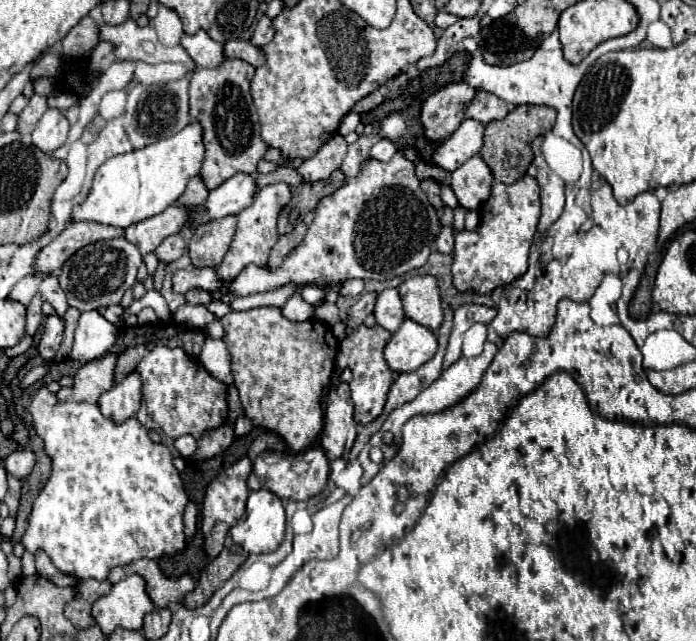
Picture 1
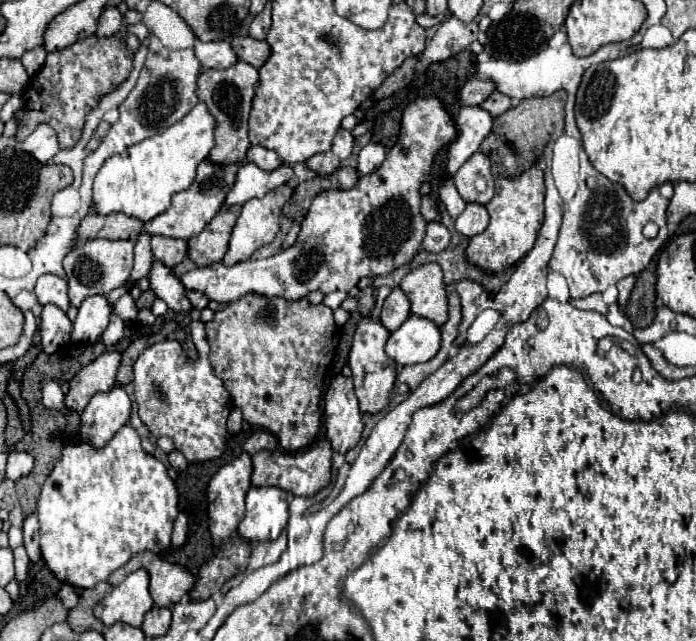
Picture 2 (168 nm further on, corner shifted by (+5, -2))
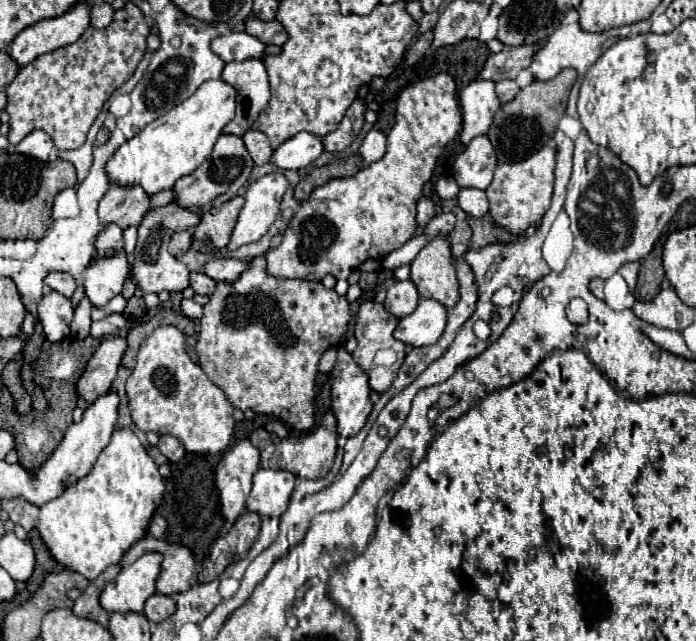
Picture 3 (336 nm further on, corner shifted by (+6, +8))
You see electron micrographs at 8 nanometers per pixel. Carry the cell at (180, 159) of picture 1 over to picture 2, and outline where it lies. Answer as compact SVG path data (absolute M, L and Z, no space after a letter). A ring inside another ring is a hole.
M198 102L174 126L108 158L94 180L94 210L98 214L124 212L142 222L166 212L172 194L186 190L196 178L198 164L208 158L214 146L214 128L214 116L210 116L206 104Z

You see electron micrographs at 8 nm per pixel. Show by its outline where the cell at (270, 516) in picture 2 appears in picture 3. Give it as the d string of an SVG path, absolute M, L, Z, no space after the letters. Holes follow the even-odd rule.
M259 468L253 476L253 488L247 498L247 512L279 518L287 506L295 486L295 476L285 470Z

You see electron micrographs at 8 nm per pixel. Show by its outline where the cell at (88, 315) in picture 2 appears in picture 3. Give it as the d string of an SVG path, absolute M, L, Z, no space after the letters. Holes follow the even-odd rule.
M125 252L117 258L103 258L85 270L85 296L95 308L103 308L113 296L123 288L123 282L129 274L129 264Z

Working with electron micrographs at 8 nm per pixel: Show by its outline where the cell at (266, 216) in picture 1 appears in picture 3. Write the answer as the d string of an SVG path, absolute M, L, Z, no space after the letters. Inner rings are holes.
M281 172L267 174L247 188L245 204L239 212L227 250L237 250L243 244L257 242L271 228L287 188L289 182Z

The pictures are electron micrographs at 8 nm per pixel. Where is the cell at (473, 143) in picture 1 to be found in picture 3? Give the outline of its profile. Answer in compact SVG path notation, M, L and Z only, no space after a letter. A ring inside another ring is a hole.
M475 80L465 86L459 94L461 114L463 114L463 130L461 142L467 146L475 136L487 134L493 124L493 116L499 110L501 102L495 94L495 82Z

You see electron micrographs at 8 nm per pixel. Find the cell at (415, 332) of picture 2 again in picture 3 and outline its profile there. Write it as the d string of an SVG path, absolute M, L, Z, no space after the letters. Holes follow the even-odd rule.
M421 300L413 314L399 320L393 336L395 340L413 348L431 346L441 338L445 322L447 310L437 300Z

